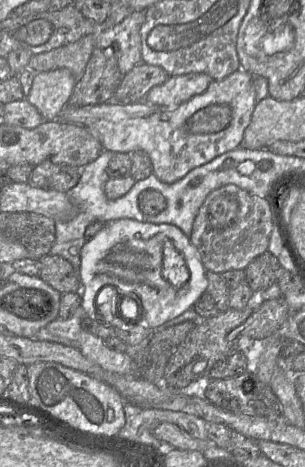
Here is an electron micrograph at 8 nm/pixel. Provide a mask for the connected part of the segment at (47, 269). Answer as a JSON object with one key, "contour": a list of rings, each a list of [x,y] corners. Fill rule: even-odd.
{"contour":[[[48,254],[39,261],[39,277],[60,293],[77,292],[81,281],[70,262],[58,255]]]}

